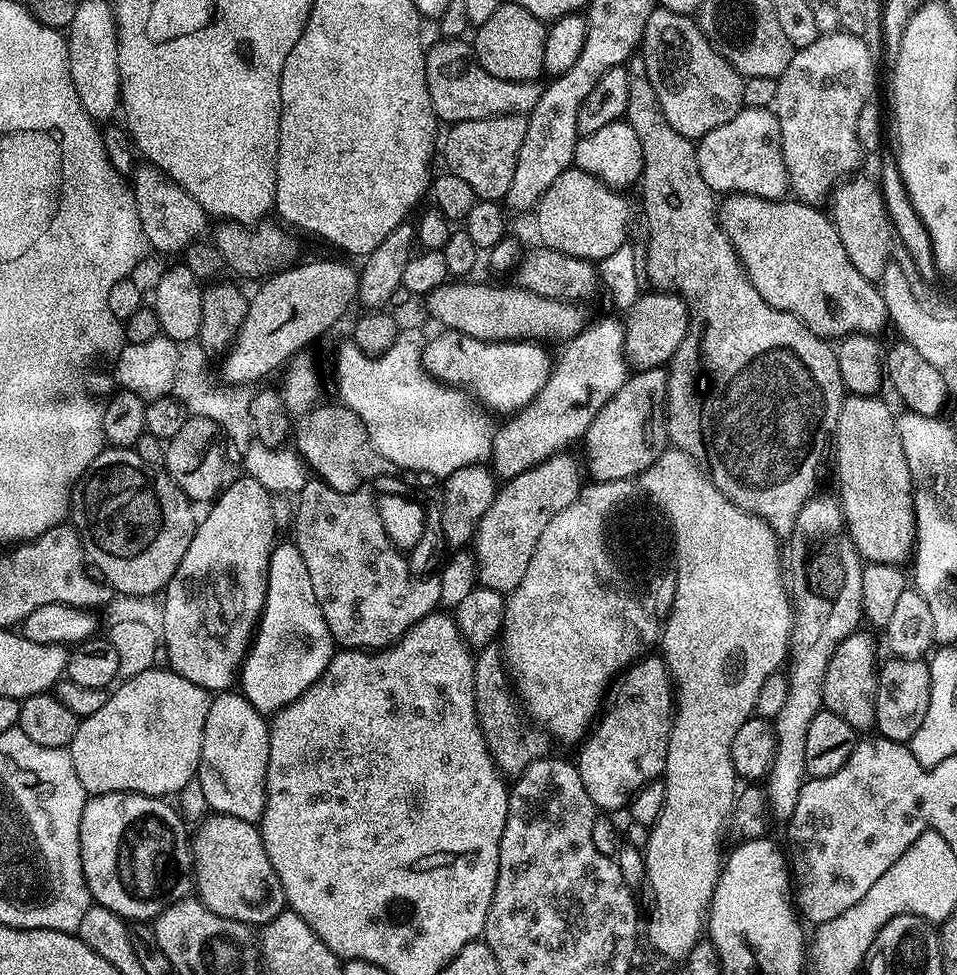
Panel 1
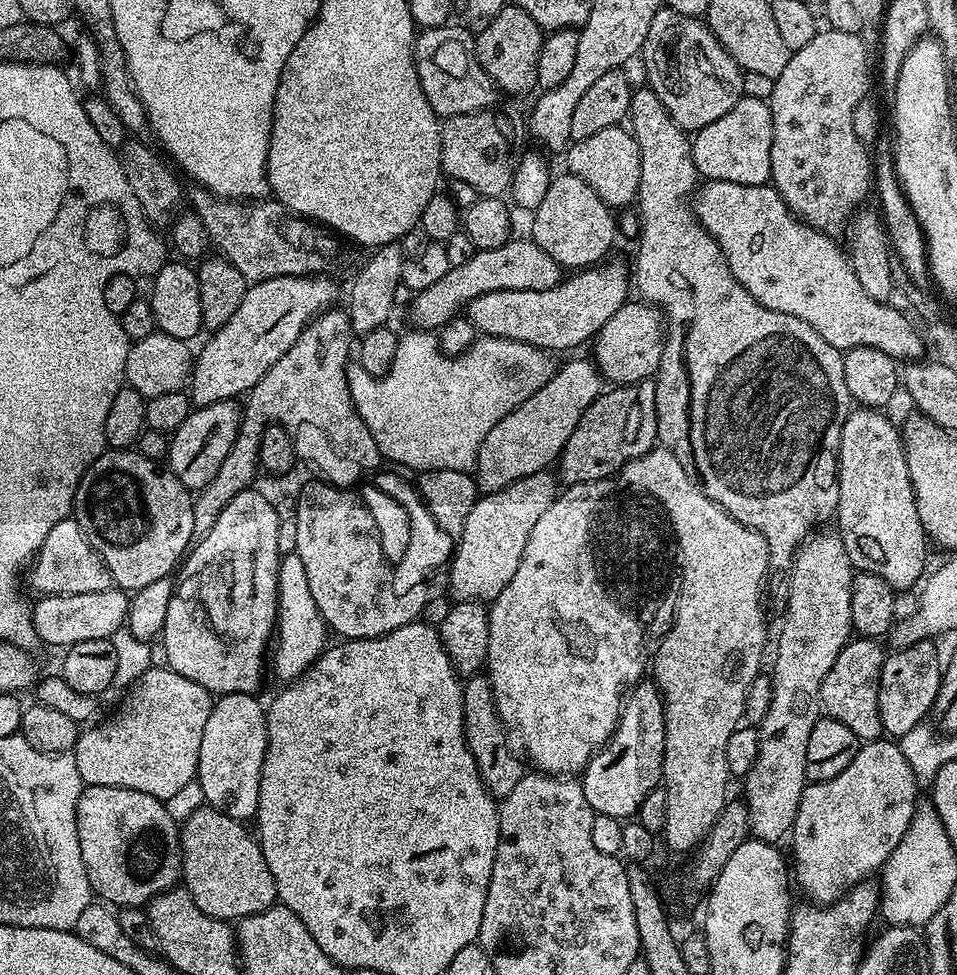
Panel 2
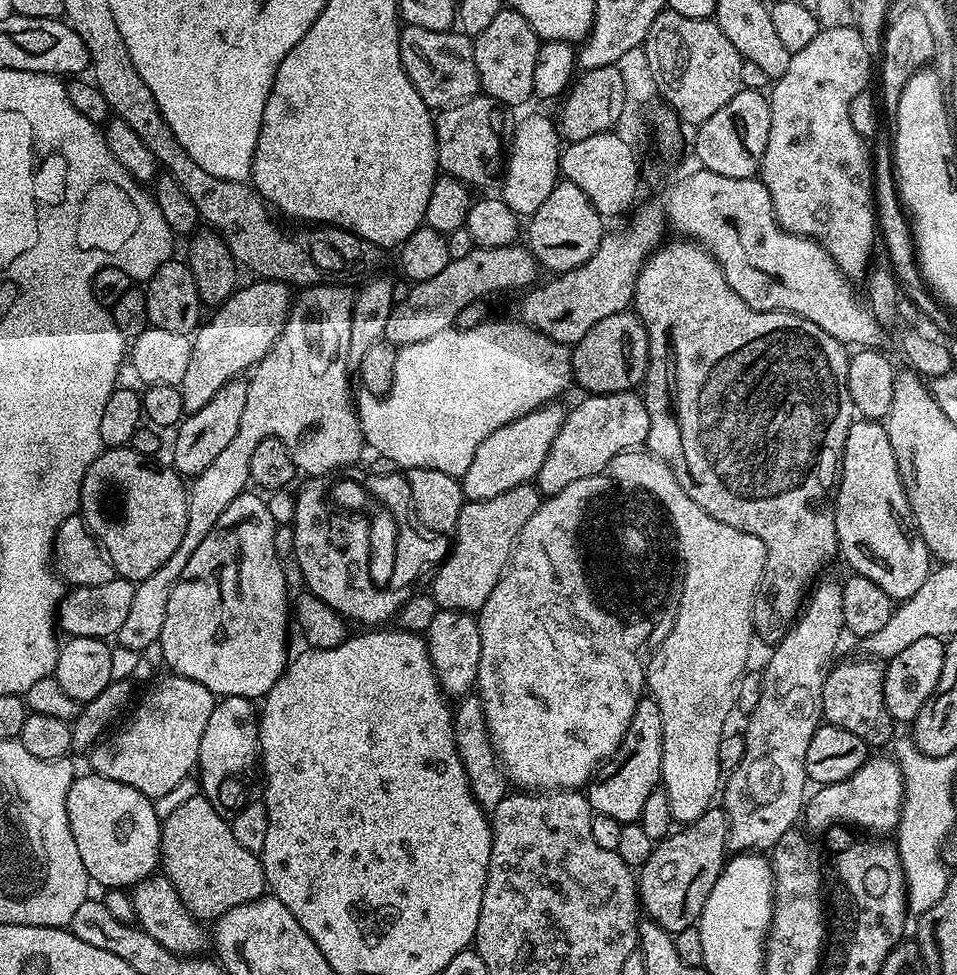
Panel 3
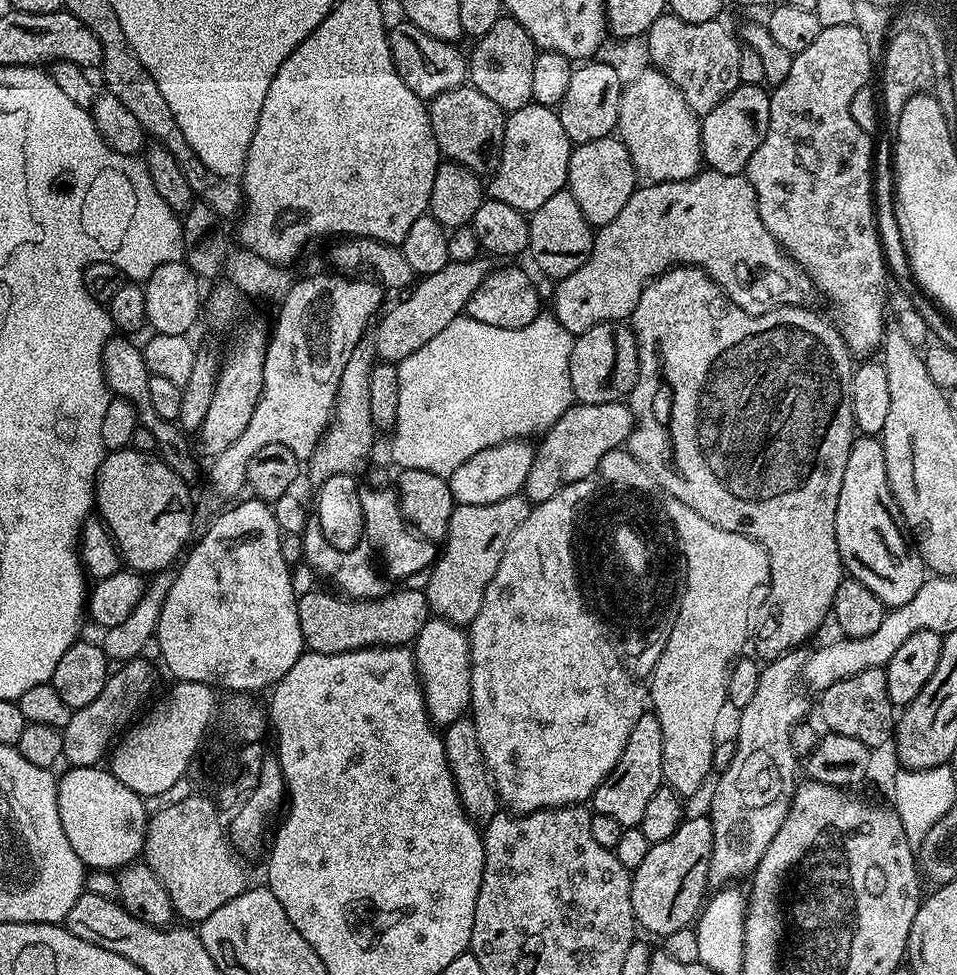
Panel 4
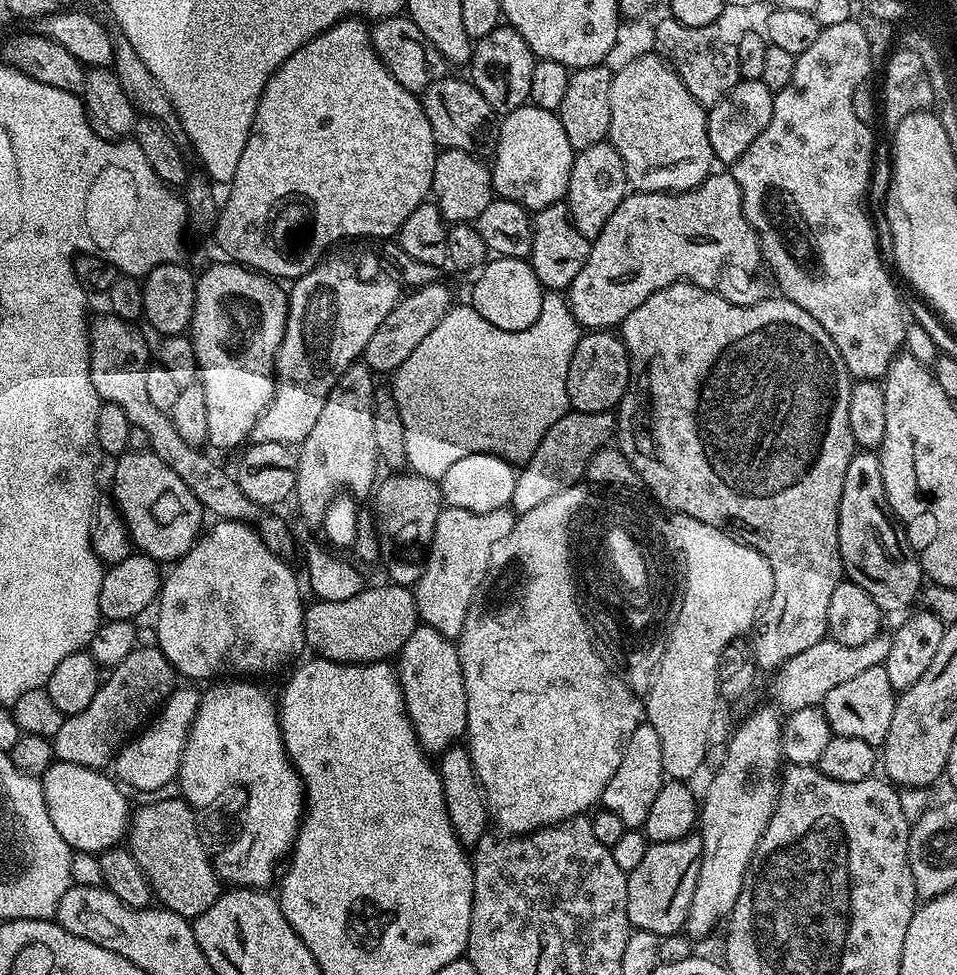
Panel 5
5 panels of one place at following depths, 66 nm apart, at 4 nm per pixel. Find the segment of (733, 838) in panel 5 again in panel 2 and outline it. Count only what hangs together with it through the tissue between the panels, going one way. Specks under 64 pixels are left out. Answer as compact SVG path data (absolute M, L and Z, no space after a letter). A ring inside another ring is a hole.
M816 530L812 535L801 544L796 552L796 559L792 561L790 575L788 580L788 609L784 612L784 625L780 628L780 637L776 640L776 661L772 664L770 675L772 677L772 697L770 698L770 708L766 710L766 716L762 718L762 722L758 726L760 737L756 743L756 757L752 763L752 768L748 775L743 777L744 796L742 802L748 807L748 826L751 835L758 840L769 842L779 842L786 834L791 833L792 823L798 814L798 802L804 793L806 777L806 742L810 738L810 730L814 730L814 722L821 719L822 709L820 706L820 687L822 686L822 678L826 678L826 674L830 674L830 666L834 666L834 658L838 658L838 654L844 649L850 637L853 635L852 619L850 618L850 594L852 593L852 577L854 569L850 558L846 554L846 546L842 542L839 531L831 530L832 532L824 532L828 530Z

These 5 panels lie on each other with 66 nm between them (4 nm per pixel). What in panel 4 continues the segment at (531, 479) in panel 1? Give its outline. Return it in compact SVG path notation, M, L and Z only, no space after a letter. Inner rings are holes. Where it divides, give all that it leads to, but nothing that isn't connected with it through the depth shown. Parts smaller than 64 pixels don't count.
M523 494L502 498L502 502L490 502L486 506L457 504L453 508L448 534L426 576L429 606L437 617L449 620L451 624L471 625L482 608L482 594L486 594L486 586L490 578L494 578L498 562L502 562L510 534L526 522L532 510L533 505Z

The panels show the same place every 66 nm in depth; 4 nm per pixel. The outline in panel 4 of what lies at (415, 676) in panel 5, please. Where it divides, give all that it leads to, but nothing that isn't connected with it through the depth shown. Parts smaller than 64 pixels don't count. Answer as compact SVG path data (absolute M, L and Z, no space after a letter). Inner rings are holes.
M431 618L426 621L411 645L412 657L416 660L416 672L420 675L420 686L424 689L424 705L432 723L447 726L465 715L471 707L472 691L470 690L470 656L467 631L459 624L451 624L443 618Z

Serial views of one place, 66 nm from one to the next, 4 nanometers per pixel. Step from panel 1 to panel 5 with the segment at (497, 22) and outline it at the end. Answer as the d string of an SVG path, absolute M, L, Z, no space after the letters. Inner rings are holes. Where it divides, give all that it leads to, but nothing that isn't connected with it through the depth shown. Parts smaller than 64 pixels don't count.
M507 26L490 30L490 34L473 43L470 79L497 117L506 117L529 103L530 77L534 74L537 59L530 46L526 46L526 38L522 38L518 30Z

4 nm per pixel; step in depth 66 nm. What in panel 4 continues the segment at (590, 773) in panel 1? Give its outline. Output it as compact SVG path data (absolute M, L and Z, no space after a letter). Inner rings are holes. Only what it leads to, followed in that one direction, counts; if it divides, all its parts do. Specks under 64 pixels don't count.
M646 714L638 718L634 730L630 730L626 750L622 750L622 758L618 758L614 770L610 770L610 774L606 774L604 781L594 790L590 804L595 814L607 814L624 828L640 827L646 805L664 784L663 741L662 726L658 726L656 715Z

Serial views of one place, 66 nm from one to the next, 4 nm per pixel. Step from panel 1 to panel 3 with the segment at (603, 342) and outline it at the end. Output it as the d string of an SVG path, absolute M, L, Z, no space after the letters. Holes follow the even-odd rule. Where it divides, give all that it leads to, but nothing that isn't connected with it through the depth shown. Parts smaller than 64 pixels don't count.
M549 402L494 430L494 434L474 450L474 462L470 462L464 472L465 497L468 500L494 498L498 494L506 494L506 490L514 490L514 486L535 481L538 470L542 470L542 462L546 462L546 456L554 446L554 438L558 438L558 432L562 430L565 415L565 406L560 402Z

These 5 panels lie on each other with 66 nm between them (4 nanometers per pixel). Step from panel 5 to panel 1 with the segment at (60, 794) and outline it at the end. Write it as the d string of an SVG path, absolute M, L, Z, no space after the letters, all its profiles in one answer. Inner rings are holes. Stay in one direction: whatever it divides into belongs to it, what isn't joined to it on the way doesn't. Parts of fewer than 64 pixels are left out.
M114 792L89 795L80 823L82 874L95 903L121 916L125 922L152 922L174 902L187 900L194 892L192 842L186 823L167 799L142 793Z

